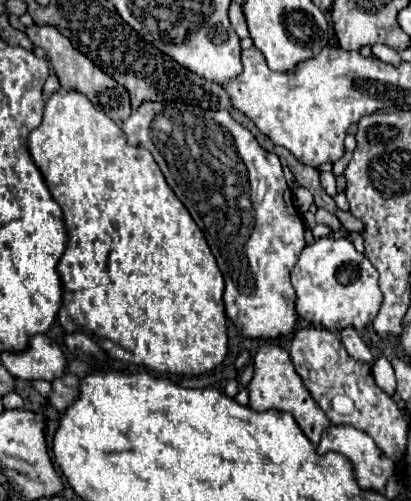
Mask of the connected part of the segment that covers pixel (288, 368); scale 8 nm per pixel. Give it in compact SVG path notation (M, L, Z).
M268 344L262 346L256 356L254 356L254 376L250 380L250 384L246 386L250 392L250 408L252 410L282 410L282 412L290 412L296 420L296 424L302 428L302 432L308 436L308 440L312 440L312 444L316 446L320 442L322 432L330 426L330 420L326 418L326 414L320 410L320 406L316 404L316 400L310 396L310 392L304 388L300 376L296 374L292 360L290 360L290 352L284 350L282 346L276 344Z

